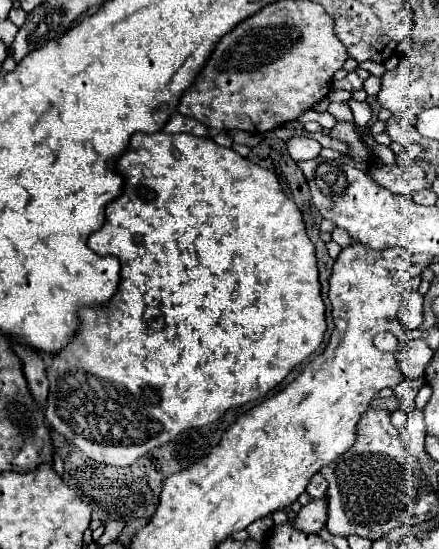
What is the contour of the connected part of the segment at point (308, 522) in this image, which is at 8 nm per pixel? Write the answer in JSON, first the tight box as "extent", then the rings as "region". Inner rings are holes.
{"extent":[294,499,326,533],"region":[[[314,499],[308,505],[300,509],[300,513],[294,519],[294,527],[306,533],[318,533],[326,525],[326,501]]]}

